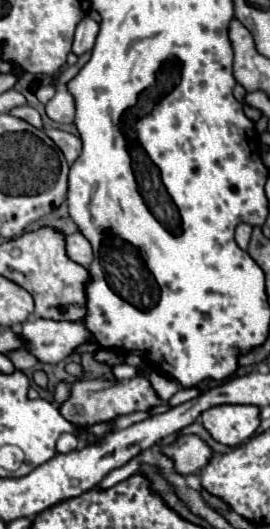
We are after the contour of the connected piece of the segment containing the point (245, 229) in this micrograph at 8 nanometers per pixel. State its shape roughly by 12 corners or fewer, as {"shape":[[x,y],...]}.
{"shape":[[238,224],[236,244],[246,250],[252,234],[250,224]]}

